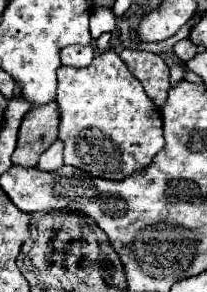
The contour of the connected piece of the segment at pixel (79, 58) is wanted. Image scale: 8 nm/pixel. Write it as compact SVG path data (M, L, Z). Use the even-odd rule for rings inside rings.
M93 43L89 45L69 45L61 51L61 63L71 65L71 67L87 67L93 61L95 47Z

